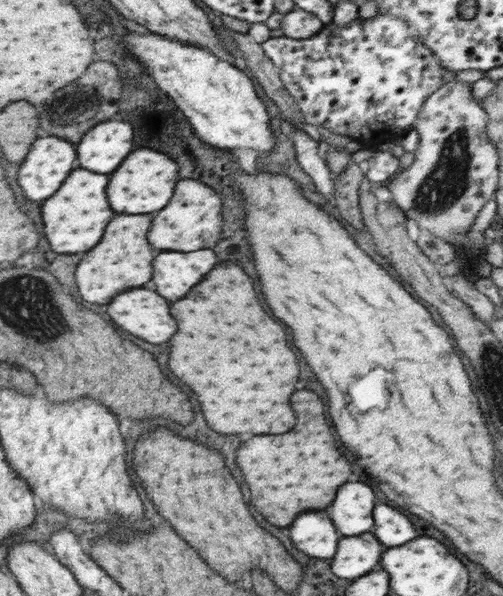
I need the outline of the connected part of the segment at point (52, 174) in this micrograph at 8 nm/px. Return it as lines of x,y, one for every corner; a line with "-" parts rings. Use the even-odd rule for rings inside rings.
52,136
52,138
40,138
35,142
32,149
32,156
28,156
28,164
24,164
22,174
20,174
20,184
24,186
26,194
32,200
48,200
54,197
54,194
66,184
66,180
70,178
70,174
80,168
79,146
74,142
60,138
60,136

